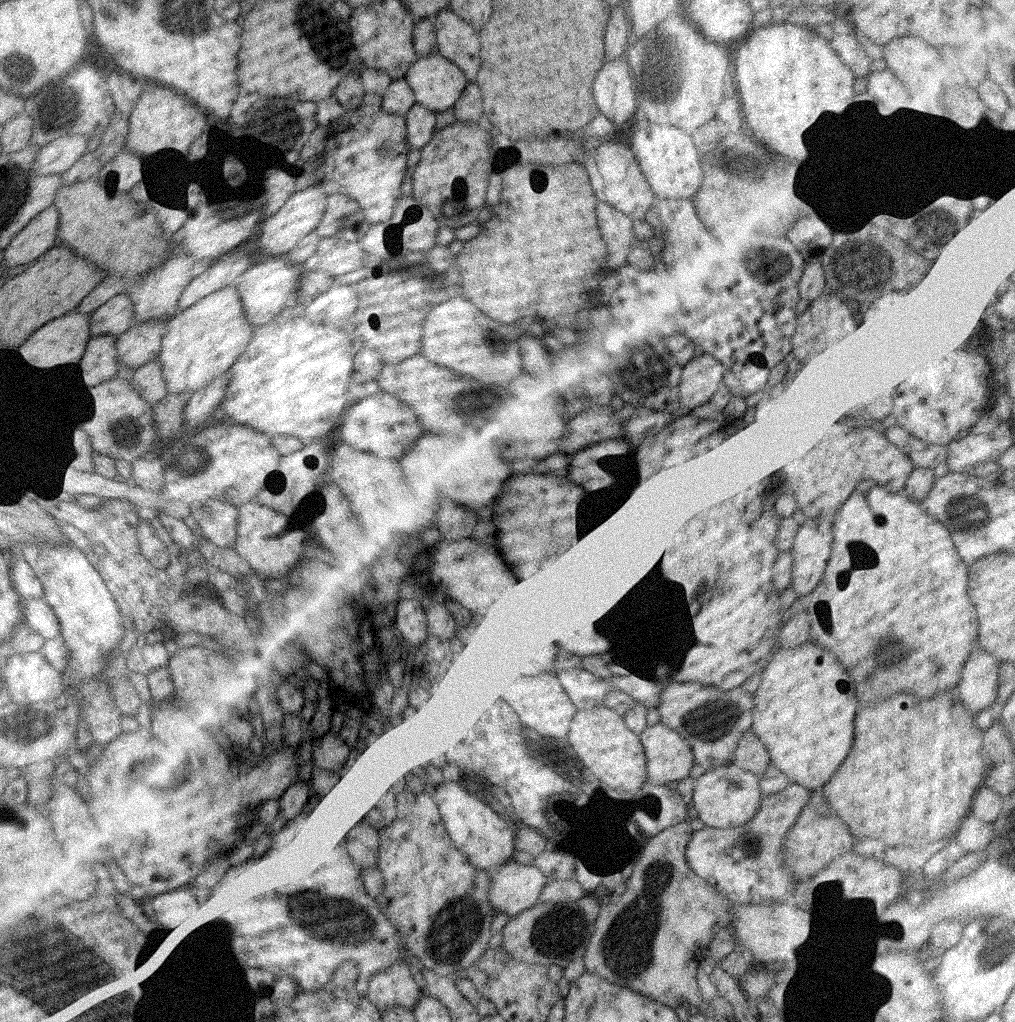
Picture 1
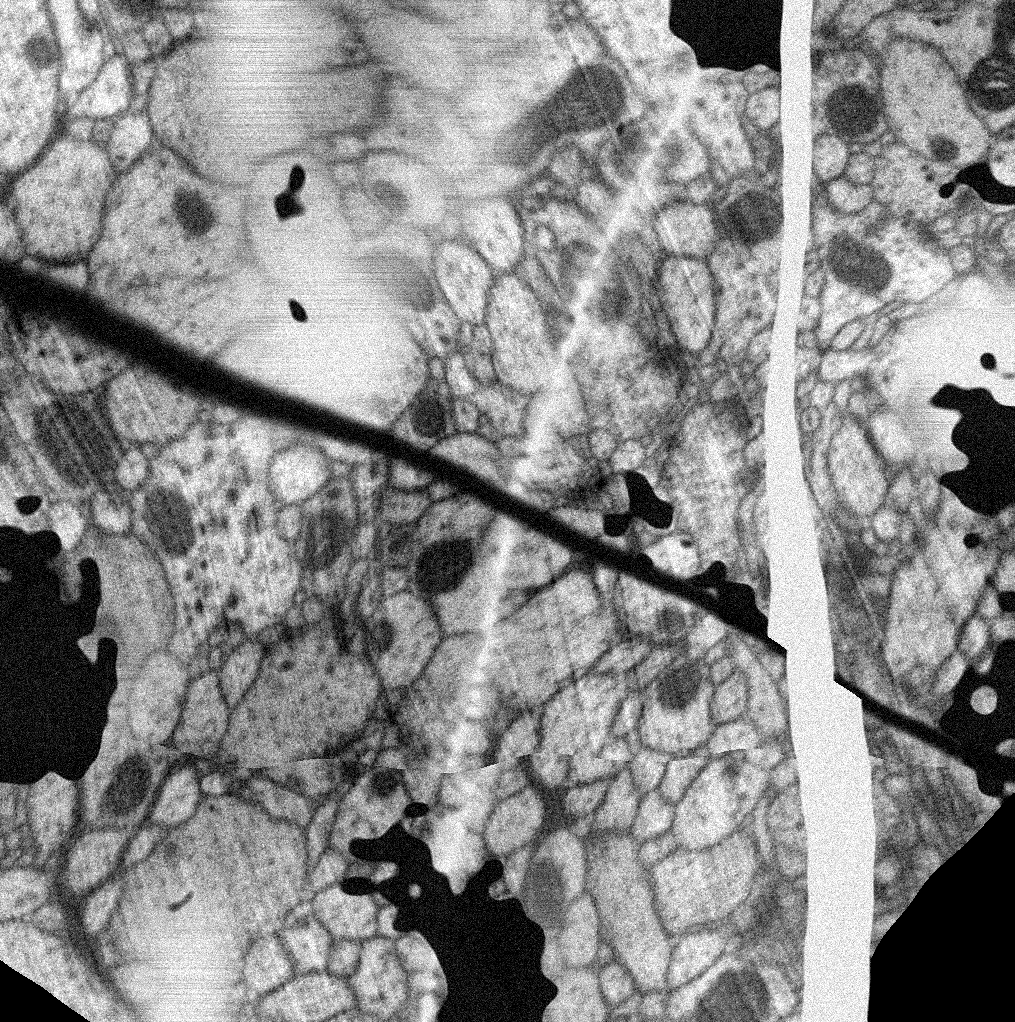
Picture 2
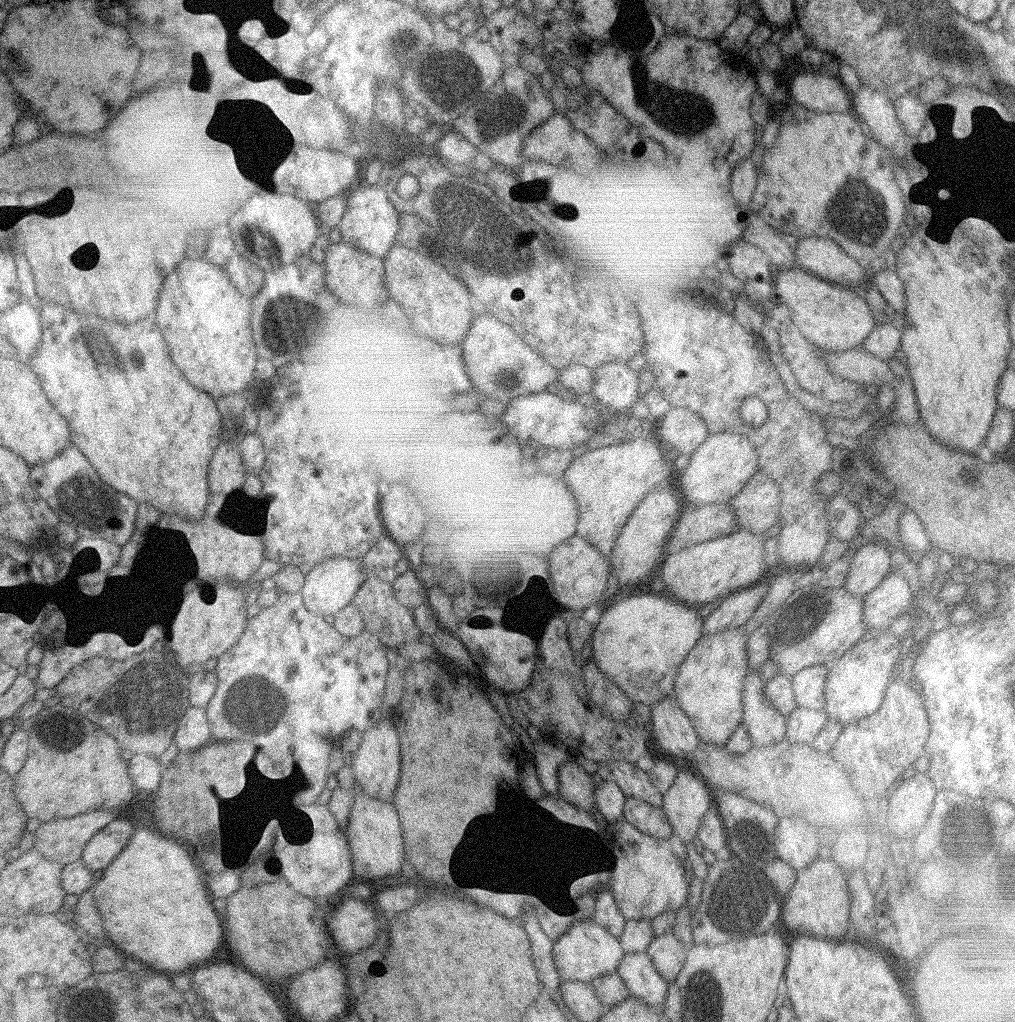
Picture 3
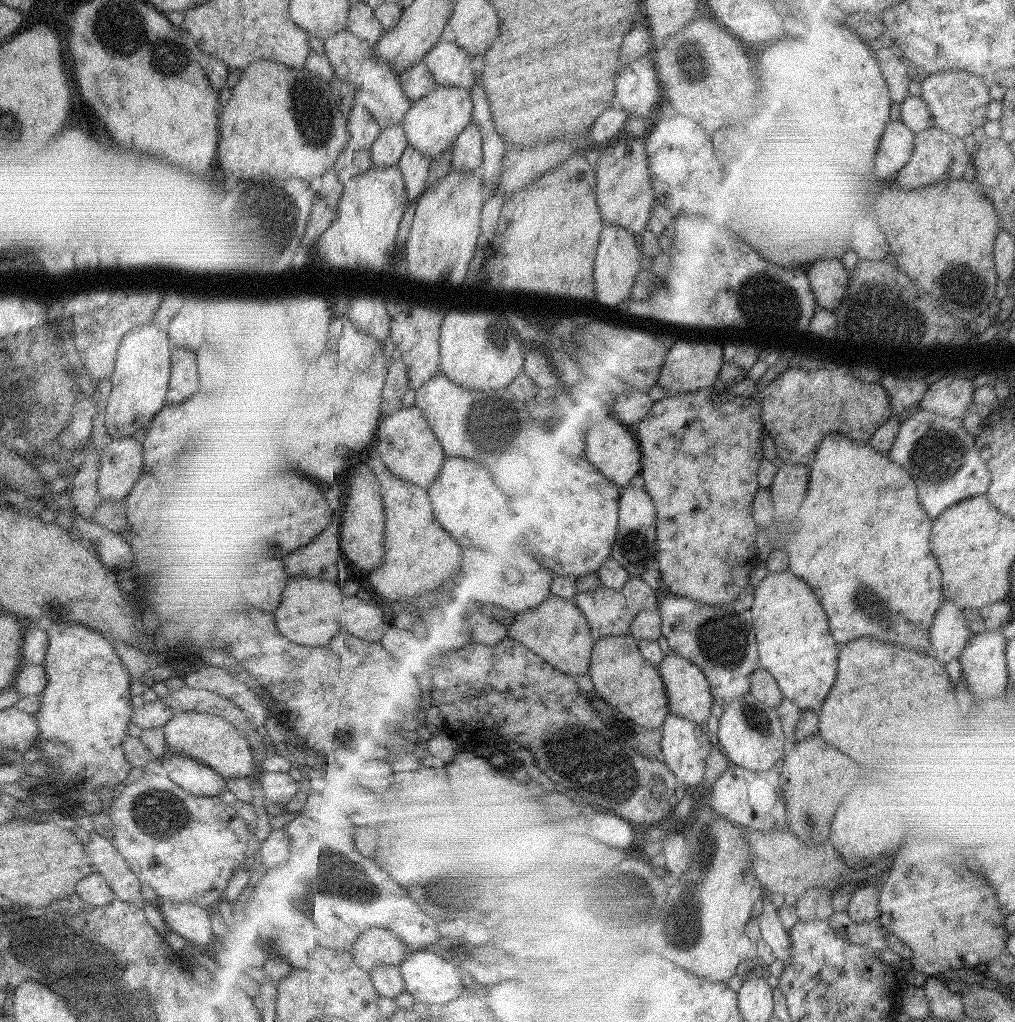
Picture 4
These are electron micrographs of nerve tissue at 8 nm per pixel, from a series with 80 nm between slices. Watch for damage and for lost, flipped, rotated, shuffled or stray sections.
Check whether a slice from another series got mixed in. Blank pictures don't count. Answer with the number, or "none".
none

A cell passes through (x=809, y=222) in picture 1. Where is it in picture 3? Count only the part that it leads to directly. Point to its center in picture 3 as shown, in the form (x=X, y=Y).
(x=192, y=733)

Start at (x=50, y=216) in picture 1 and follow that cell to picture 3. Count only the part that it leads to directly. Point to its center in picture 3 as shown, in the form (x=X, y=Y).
(x=907, y=809)

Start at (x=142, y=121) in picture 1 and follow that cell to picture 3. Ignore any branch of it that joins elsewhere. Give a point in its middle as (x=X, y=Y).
(x=818, y=900)

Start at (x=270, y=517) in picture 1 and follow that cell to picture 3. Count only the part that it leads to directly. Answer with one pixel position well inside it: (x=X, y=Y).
(x=719, y=468)

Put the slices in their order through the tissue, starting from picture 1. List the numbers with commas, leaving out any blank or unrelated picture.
1, 2, 4, 3

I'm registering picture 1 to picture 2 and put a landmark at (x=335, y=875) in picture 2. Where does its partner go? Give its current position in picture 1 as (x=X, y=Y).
(x=460, y=114)

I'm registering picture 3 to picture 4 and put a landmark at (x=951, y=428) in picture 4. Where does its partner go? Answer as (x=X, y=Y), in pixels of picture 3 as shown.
(x=83, y=530)

